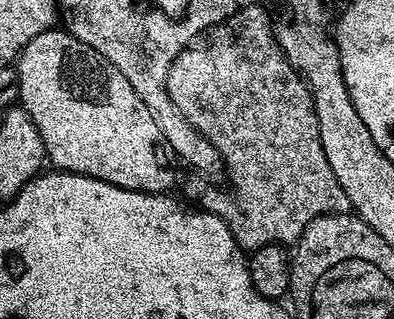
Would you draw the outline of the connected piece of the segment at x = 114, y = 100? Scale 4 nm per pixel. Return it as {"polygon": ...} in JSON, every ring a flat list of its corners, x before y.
{"polygon":[[55,27,36,35,32,43,22,48,16,58,18,70,18,101,20,108,28,111,32,123,44,139,46,156,55,170,64,173,84,173,92,179,112,183,141,193,165,194,174,185,174,169,170,166,169,152,158,153,162,141,160,127,148,107,132,91,132,83,108,63,92,47,80,43,62,27]]}

